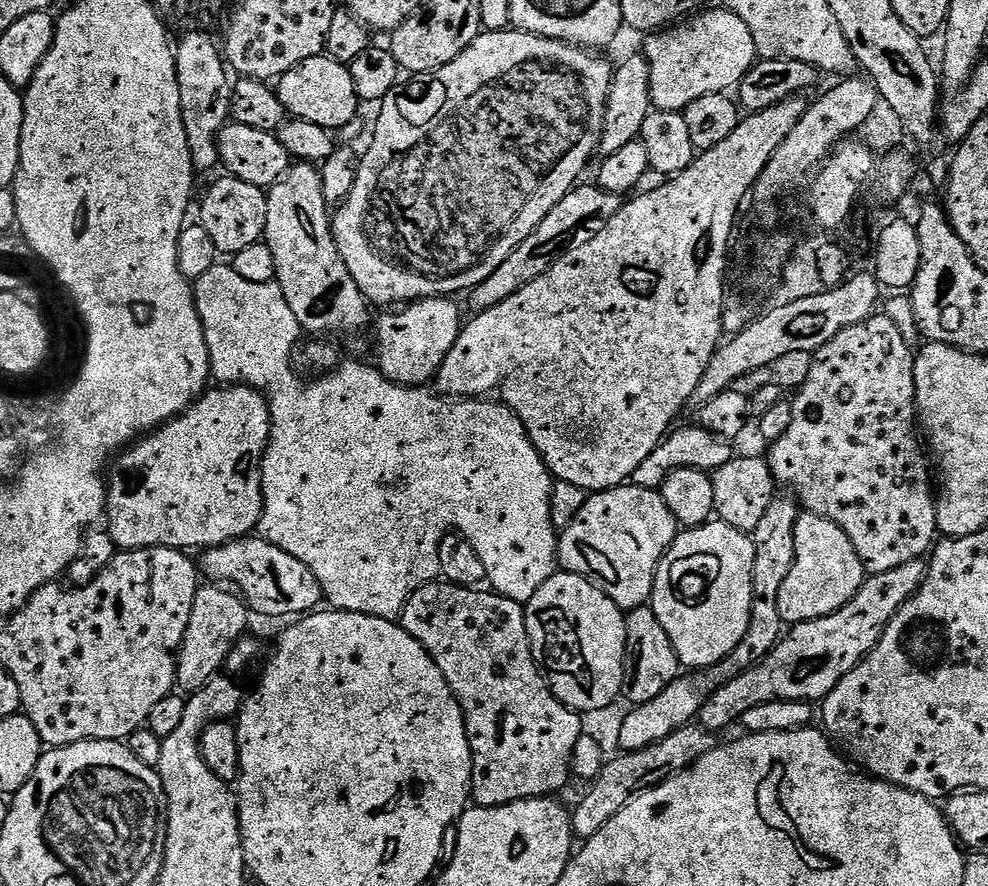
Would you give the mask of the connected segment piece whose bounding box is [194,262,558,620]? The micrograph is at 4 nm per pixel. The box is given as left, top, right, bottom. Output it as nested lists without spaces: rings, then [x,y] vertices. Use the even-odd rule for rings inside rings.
[[[218,262],[214,267],[195,281],[196,309],[202,318],[202,326],[206,334],[206,346],[210,354],[212,367],[211,379],[220,386],[235,386],[246,384],[264,394],[268,409],[272,415],[272,433],[268,439],[268,448],[260,462],[262,474],[262,492],[264,494],[264,509],[258,535],[260,539],[278,546],[278,550],[286,550],[298,558],[298,562],[306,562],[310,570],[314,570],[314,578],[318,578],[320,588],[324,592],[324,600],[337,612],[357,612],[374,618],[391,620],[403,613],[406,602],[423,586],[433,583],[440,576],[439,550],[442,538],[456,533],[465,536],[478,550],[478,558],[482,558],[482,566],[488,571],[486,580],[491,591],[497,596],[505,596],[514,602],[527,605],[534,594],[538,594],[538,586],[546,582],[558,571],[558,529],[550,518],[550,498],[554,477],[544,465],[544,460],[538,450],[532,445],[532,439],[526,434],[522,422],[515,412],[503,402],[492,398],[457,398],[427,392],[424,386],[405,386],[391,384],[380,373],[379,367],[368,364],[341,363],[335,370],[329,371],[321,380],[312,380],[304,384],[302,377],[296,373],[292,365],[292,351],[302,337],[302,329],[298,318],[294,318],[294,310],[286,303],[286,294],[273,282],[246,282],[239,277],[230,264]]]

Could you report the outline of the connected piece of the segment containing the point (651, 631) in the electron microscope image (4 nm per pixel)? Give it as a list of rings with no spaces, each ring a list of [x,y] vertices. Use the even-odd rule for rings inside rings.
[[[651,606],[631,609],[624,625],[628,639],[628,655],[624,661],[622,696],[625,701],[629,700],[629,705],[635,706],[658,698],[658,694],[662,694],[662,690],[666,690],[666,686],[670,686],[670,682],[674,682],[677,676],[681,675],[682,665],[666,630],[662,630],[662,622],[658,622]]]

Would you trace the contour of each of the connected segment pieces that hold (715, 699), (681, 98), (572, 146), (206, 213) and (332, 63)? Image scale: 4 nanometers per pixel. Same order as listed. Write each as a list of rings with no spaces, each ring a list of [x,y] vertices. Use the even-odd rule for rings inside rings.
[[[919,559],[906,562],[906,566],[894,566],[894,570],[886,570],[877,576],[869,575],[856,597],[834,614],[791,625],[790,631],[765,660],[747,668],[742,675],[727,680],[708,697],[700,708],[699,724],[720,734],[723,728],[735,725],[746,710],[754,710],[754,706],[762,706],[766,702],[823,701],[834,686],[850,674],[850,670],[872,653],[894,614],[898,614],[901,606],[922,586],[927,572],[927,563]]]
[[[712,6],[707,10],[701,10],[675,26],[669,26],[649,35],[645,40],[648,41],[642,48],[642,54],[650,66],[652,103],[662,112],[683,112],[686,106],[690,106],[690,102],[706,94],[727,93],[735,89],[741,78],[752,69],[752,65],[758,60],[754,38],[750,34],[750,26],[746,26],[746,22],[738,18],[738,14],[734,14],[723,6],[717,6],[717,8]]]
[[[519,30],[502,32],[481,31],[477,38],[454,62],[442,66],[436,72],[417,75],[407,84],[401,82],[392,92],[379,101],[380,117],[376,120],[376,129],[372,132],[372,145],[368,153],[360,156],[358,178],[354,182],[354,190],[350,190],[348,199],[335,209],[331,217],[334,242],[338,246],[338,254],[342,254],[342,262],[350,270],[350,278],[358,282],[358,290],[368,300],[369,305],[392,304],[388,306],[407,306],[413,300],[432,300],[435,296],[455,297],[455,292],[467,293],[476,288],[502,262],[510,258],[510,254],[566,198],[571,188],[581,183],[584,171],[597,155],[600,140],[604,136],[604,123],[608,109],[608,95],[612,89],[613,65],[603,60],[603,55],[593,54],[574,44],[564,44],[560,40],[547,40],[545,36],[535,36]]]
[[[224,174],[208,188],[204,201],[200,204],[198,223],[210,234],[217,253],[235,254],[238,250],[246,250],[246,246],[261,243],[266,230],[266,202],[268,193],[258,186],[250,186],[250,182],[242,182],[231,174]]]
[[[327,54],[310,58],[290,69],[285,76],[279,77],[278,84],[280,101],[289,117],[314,122],[329,130],[346,127],[362,107],[360,95],[354,90],[349,65],[339,64]]]

